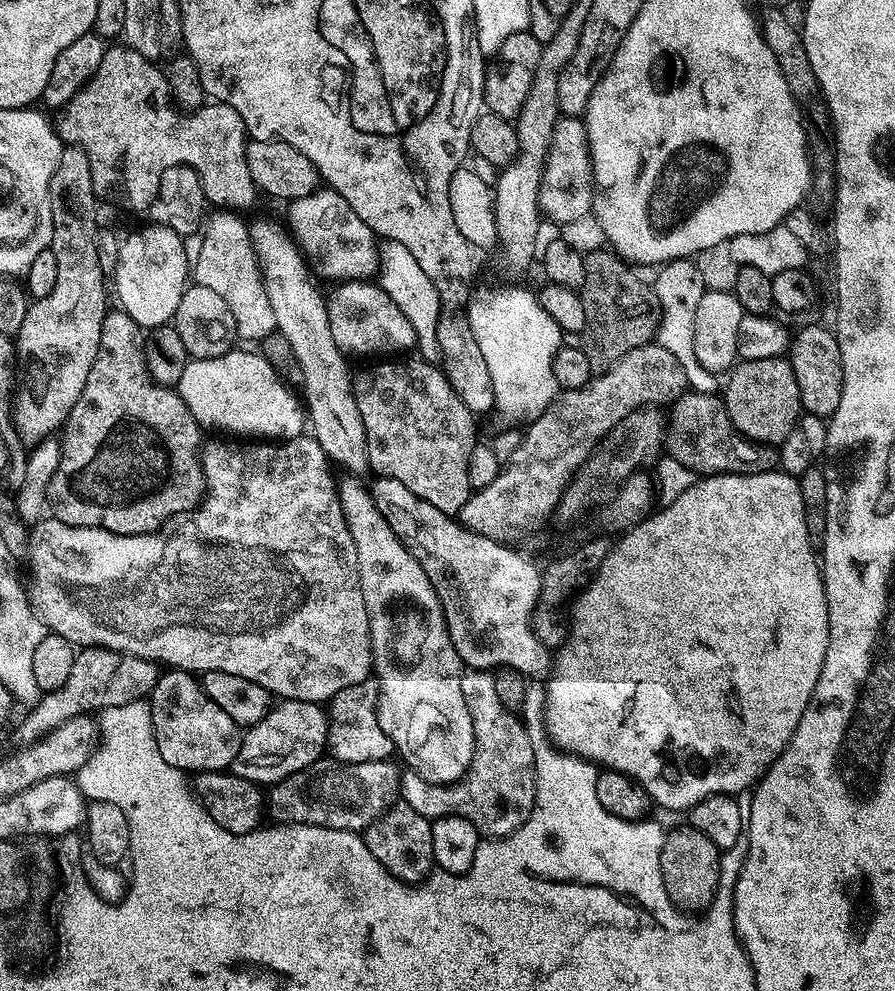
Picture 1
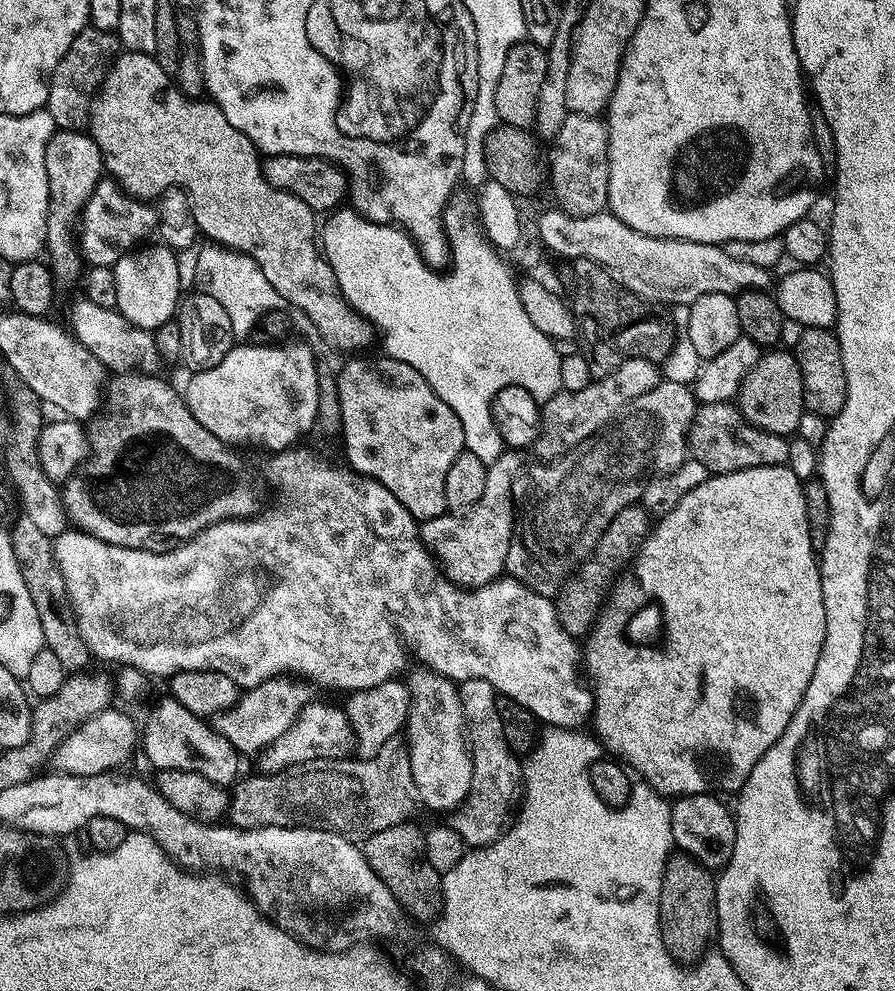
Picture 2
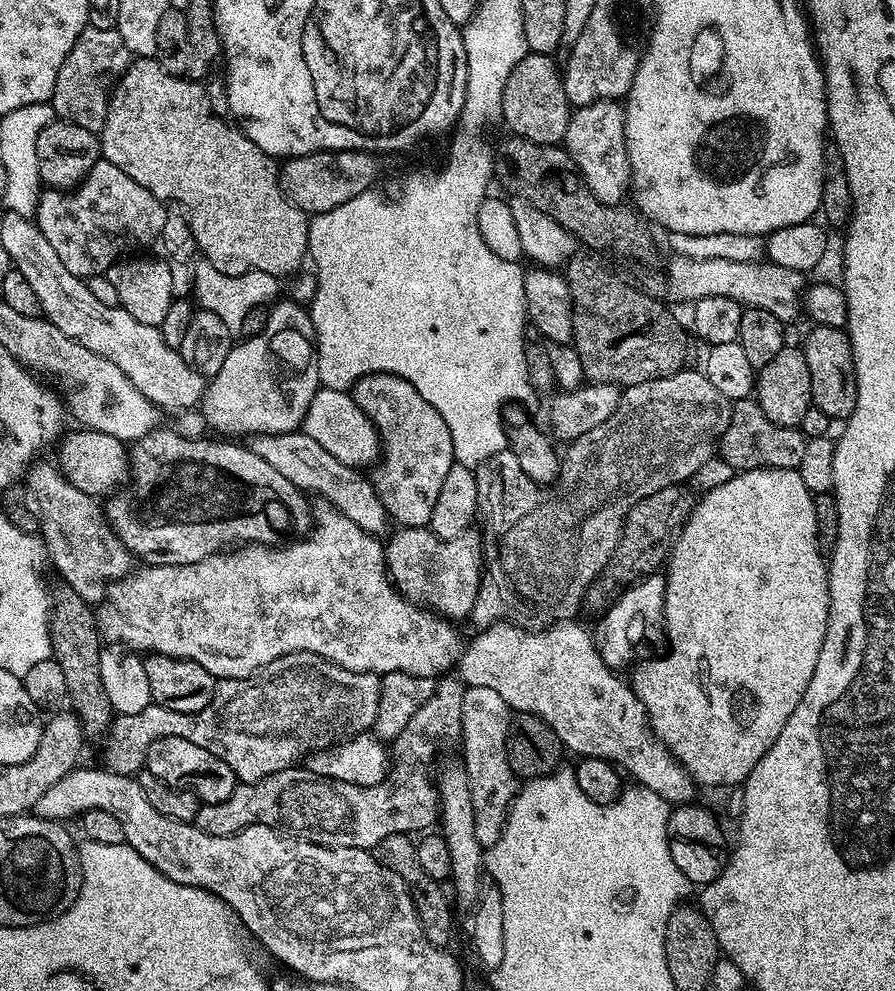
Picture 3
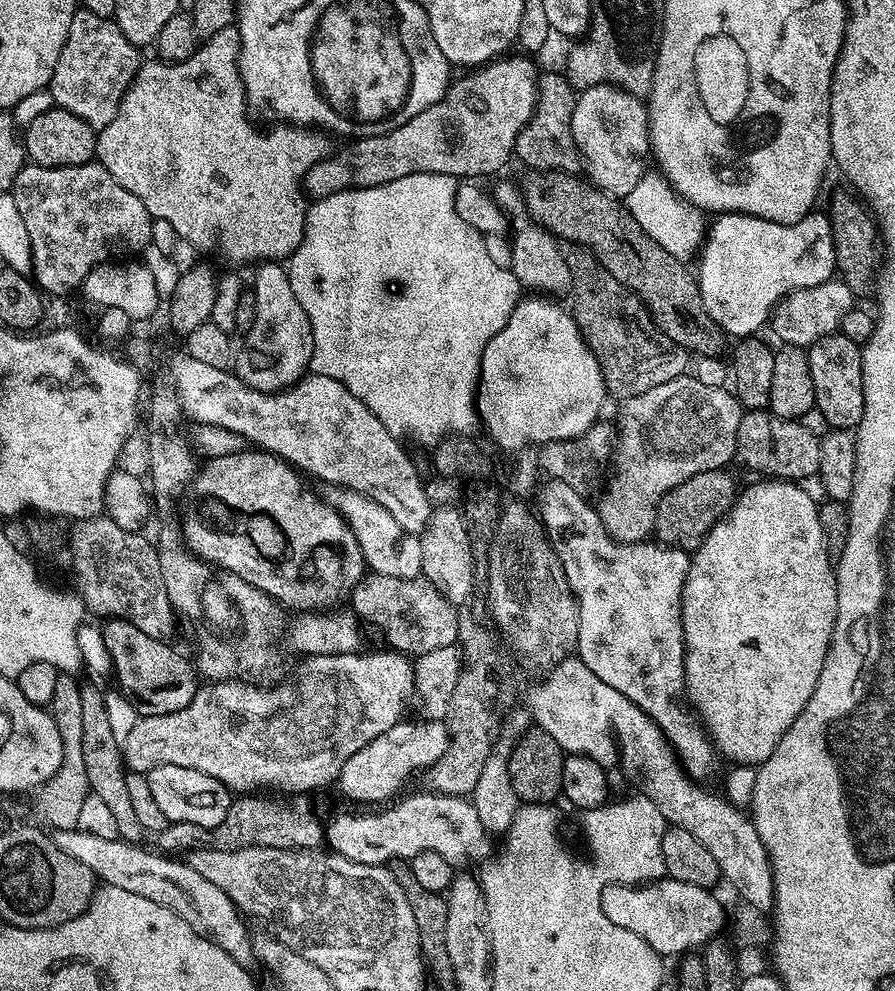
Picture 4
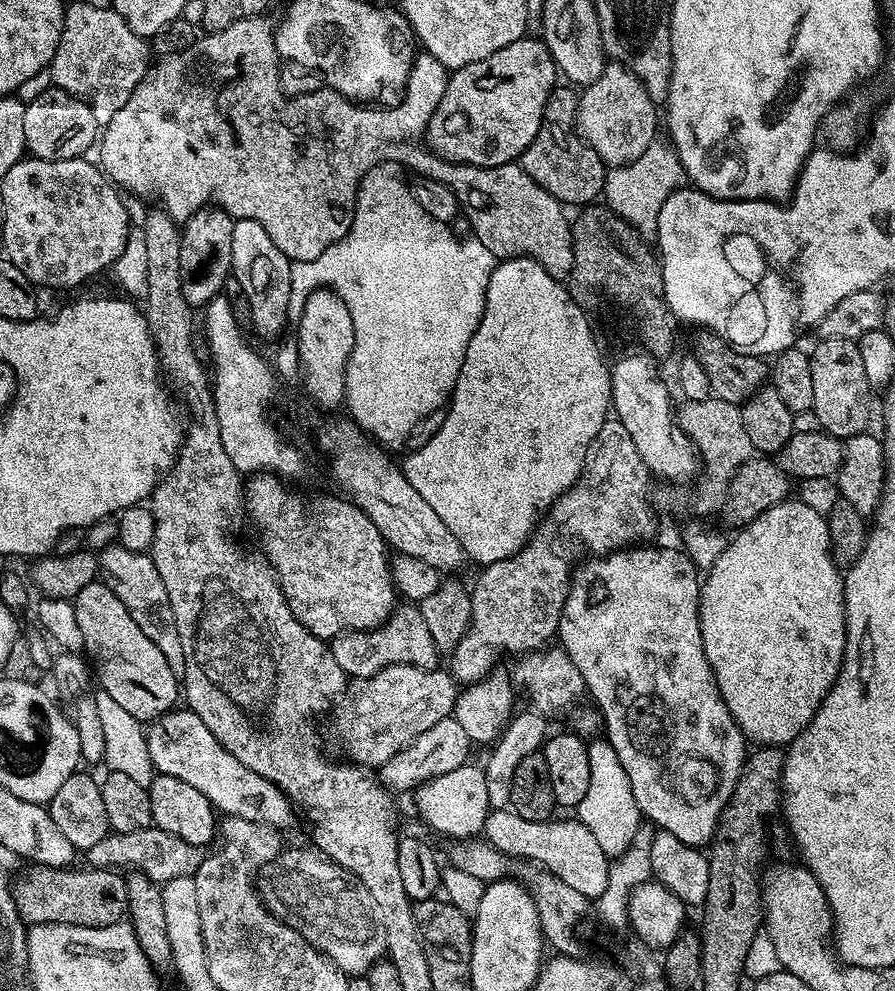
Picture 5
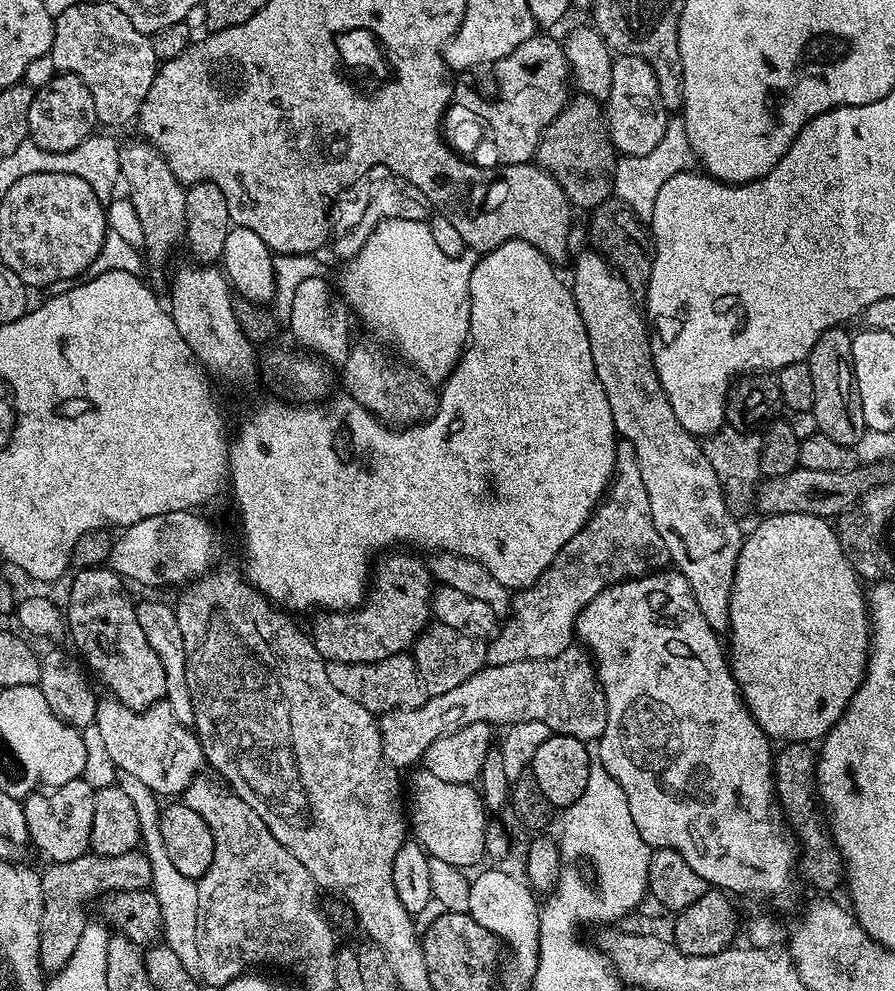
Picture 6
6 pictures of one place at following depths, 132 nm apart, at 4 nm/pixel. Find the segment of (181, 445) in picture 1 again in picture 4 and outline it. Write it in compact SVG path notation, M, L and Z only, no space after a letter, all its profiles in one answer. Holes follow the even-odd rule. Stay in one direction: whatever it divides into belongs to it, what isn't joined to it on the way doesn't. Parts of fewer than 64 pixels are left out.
M241 450L211 457L207 461L209 464L197 471L182 519L185 545L208 564L230 570L230 574L238 574L238 578L246 578L250 586L262 590L285 609L294 608L298 614L335 609L332 607L336 603L351 597L366 575L362 546L358 546L354 530L334 506L324 501L319 491L315 492L310 485L304 484L305 477L287 460L280 459L273 452L248 451L252 452Z

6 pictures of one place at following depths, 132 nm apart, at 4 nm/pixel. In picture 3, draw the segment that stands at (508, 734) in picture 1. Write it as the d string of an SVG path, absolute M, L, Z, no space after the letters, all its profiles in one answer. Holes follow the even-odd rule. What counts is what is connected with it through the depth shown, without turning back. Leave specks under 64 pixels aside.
M490 686L465 687L459 737L464 742L462 767L468 775L474 802L474 834L478 834L478 842L485 850L502 838L512 800L518 791L518 777L510 770L510 762L506 758L508 724L513 715L506 698L490 690Z

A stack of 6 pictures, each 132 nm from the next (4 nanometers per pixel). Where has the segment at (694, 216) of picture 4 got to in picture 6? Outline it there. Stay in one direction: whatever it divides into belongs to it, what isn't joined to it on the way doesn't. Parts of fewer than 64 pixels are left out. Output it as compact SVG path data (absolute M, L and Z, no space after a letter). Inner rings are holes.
M680 114L669 115L666 134L662 134L662 142L650 150L650 154L641 156L621 155L614 170L614 186L612 187L615 199L641 218L651 218L654 214L654 201L658 198L658 190L674 178L674 174L693 171L698 161L694 150L690 146L690 138L686 138L684 117Z

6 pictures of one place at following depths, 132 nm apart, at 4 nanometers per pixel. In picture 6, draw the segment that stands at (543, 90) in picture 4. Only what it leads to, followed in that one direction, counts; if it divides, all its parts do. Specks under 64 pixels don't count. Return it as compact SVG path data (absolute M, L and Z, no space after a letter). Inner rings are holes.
M583 94L573 95L558 118L546 126L534 157L535 163L546 169L558 186L562 186L562 194L566 194L569 204L576 210L591 210L613 199L617 159L601 101Z

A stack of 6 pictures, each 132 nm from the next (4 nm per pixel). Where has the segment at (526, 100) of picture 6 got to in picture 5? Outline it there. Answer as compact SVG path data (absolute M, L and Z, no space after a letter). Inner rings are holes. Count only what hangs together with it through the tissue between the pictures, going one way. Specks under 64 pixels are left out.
M525 38L510 42L510 46L502 46L502 50L490 54L490 58L470 62L470 66L457 68L449 75L446 94L442 94L442 102L438 102L438 110L434 110L428 123L427 147L443 160L450 160L453 164L473 164L479 168L496 168L499 164L519 161L530 142L534 142L534 134L538 134L538 126L542 126L546 102L557 86L558 69L543 39Z

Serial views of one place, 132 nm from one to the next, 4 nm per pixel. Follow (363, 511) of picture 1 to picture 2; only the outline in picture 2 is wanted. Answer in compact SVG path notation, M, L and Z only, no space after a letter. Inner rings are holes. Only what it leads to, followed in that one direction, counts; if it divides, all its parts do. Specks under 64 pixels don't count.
M433 670L416 672L412 677L407 677L408 697L412 705L408 708L408 723L406 725L406 743L410 754L410 770L412 771L412 787L415 795L428 808L438 812L455 810L468 796L472 785L472 754L470 741L466 735L464 722L464 701L462 692L452 680L442 673Z

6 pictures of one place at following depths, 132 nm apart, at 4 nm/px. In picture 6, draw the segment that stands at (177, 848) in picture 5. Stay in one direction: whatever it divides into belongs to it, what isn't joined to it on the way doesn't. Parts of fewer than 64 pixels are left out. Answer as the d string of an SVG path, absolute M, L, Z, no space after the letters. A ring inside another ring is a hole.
M143 851L97 856L85 854L70 862L55 862L43 869L40 881L44 905L40 923L40 967L45 973L55 974L64 968L70 954L78 948L78 938L82 938L86 927L84 907L97 898L122 890L148 888L152 883L152 863Z

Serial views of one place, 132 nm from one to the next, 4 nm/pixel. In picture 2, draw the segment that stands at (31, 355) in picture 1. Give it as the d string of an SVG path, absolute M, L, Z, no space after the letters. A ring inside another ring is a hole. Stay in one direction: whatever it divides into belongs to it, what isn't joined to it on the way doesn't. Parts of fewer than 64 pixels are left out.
M57 130L53 132L50 142L46 146L46 178L48 179L48 217L46 218L46 245L47 255L52 255L50 267L52 275L57 281L76 280L82 276L82 252L78 247L78 225L84 215L84 207L94 194L96 183L102 178L104 159L98 150L98 142L84 130Z

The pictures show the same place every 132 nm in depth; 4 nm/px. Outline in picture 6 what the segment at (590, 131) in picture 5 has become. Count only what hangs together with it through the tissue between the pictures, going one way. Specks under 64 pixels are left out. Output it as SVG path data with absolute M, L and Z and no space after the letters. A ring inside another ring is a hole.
M617 55L613 59L610 94L603 110L608 122L608 133L617 153L626 156L650 154L650 150L662 142L662 134L666 134L670 114L662 106L654 70L650 70L650 62L637 56Z

